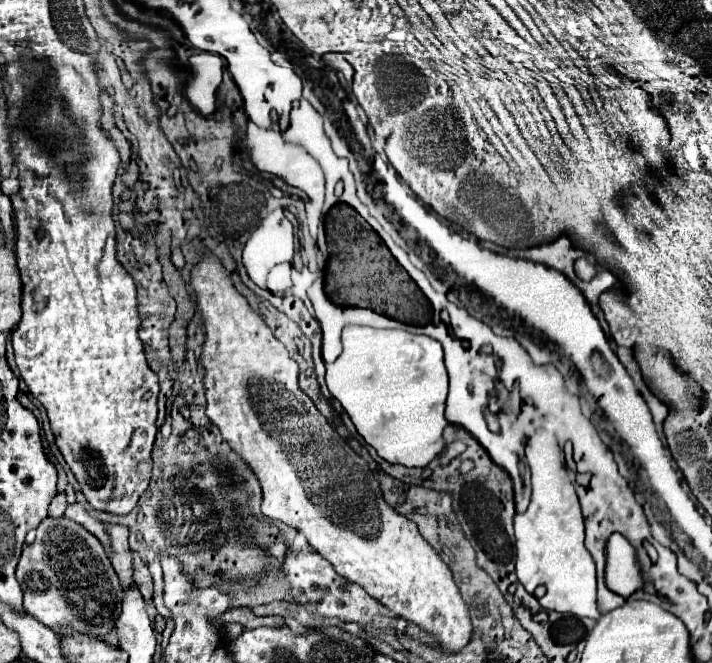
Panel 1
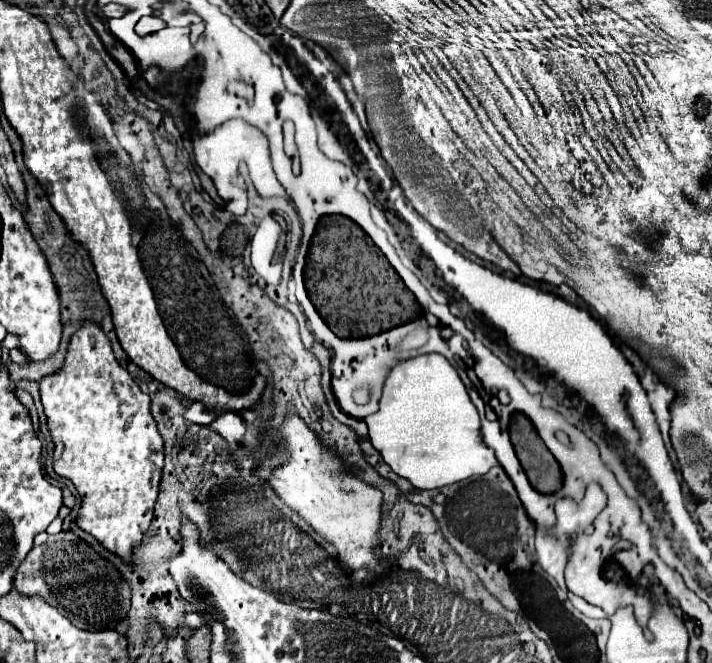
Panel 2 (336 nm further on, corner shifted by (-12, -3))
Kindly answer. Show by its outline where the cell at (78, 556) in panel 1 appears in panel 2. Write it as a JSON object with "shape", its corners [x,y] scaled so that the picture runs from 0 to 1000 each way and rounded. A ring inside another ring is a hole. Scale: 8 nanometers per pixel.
{"shape":[[[101,801],[70,807],[62,822],[42,831],[20,867],[20,888],[31,897],[59,900],[96,931],[101,943],[121,952],[163,949],[166,937],[180,928],[185,897],[171,864]]]}

